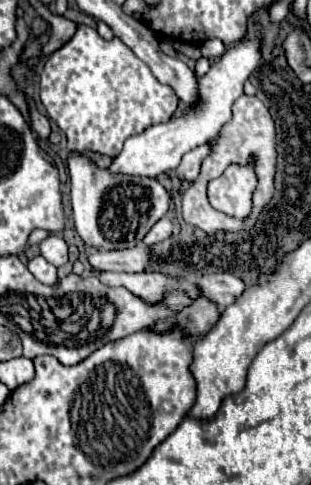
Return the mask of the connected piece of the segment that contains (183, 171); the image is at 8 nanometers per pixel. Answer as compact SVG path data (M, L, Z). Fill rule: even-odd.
M210 142L206 146L198 146L198 150L190 150L190 154L186 154L180 162L180 166L176 168L176 176L180 180L186 182L194 182L194 178L198 176L202 158L206 158L206 154L210 154Z

